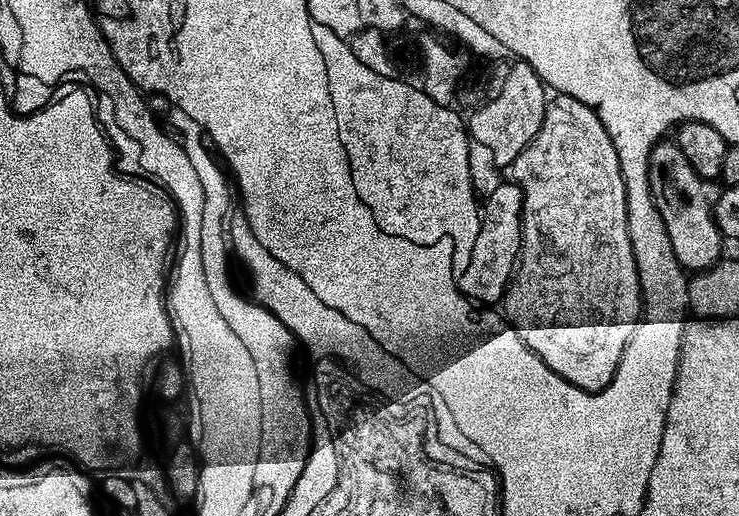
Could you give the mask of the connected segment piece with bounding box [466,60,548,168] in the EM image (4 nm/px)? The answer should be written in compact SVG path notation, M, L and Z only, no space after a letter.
M513 61L503 75L500 90L485 104L479 105L466 127L472 140L485 144L493 153L494 161L500 168L511 167L518 156L531 142L541 128L548 101L548 90L534 69L526 61Z

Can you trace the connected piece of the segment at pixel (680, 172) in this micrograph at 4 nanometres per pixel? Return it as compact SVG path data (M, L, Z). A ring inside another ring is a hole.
M671 139L661 140L654 146L654 150L650 150L648 181L654 206L658 214L662 214L666 234L670 234L674 258L678 258L681 266L695 274L721 259L722 235L713 216L713 205L704 193L705 181L701 180L694 166L686 162L686 154L682 154L682 150Z

